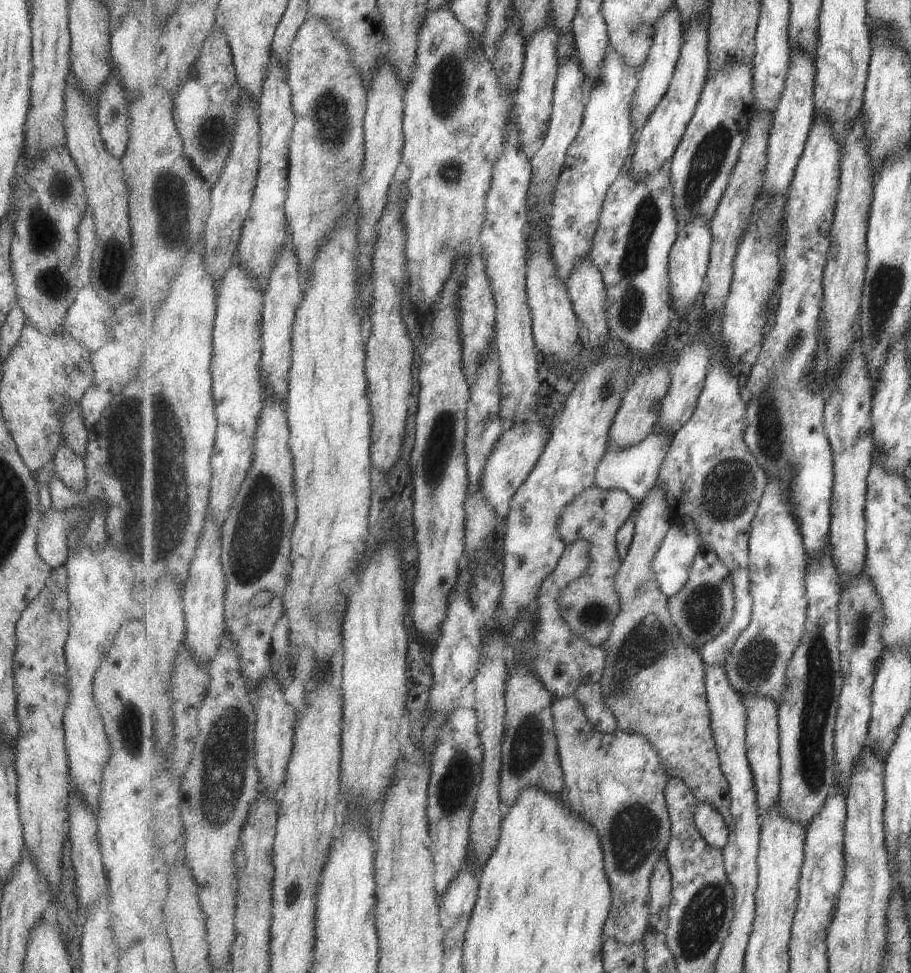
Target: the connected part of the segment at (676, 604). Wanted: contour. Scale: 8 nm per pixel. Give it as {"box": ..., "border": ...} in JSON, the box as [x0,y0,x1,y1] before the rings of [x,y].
{"box":[669,546,736,651],"border":[[[701,546],[693,562],[689,581],[681,592],[669,598],[669,610],[673,614],[673,624],[677,626],[681,638],[685,640],[685,644],[692,646],[693,650],[700,651],[709,642],[719,638],[732,625],[736,606],[736,587],[732,572],[717,556],[715,550]]]}

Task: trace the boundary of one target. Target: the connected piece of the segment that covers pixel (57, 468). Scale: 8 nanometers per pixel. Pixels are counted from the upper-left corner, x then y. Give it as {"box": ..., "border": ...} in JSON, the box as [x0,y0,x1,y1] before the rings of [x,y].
{"box":[52,443,85,491],"border":[[[60,443],[52,461],[53,471],[61,478],[66,491],[81,491],[85,487],[84,460]]]}

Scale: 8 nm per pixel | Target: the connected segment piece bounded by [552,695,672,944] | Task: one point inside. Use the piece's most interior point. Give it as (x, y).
(618, 781)

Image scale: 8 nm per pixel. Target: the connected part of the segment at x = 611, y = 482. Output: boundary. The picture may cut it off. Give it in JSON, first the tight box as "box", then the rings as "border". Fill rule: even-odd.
{"box":[595,430,675,504],"border":[[[653,430],[641,444],[621,448],[608,444],[605,457],[601,458],[600,466],[597,466],[595,485],[604,490],[620,489],[631,495],[635,504],[641,504],[649,490],[657,484],[657,477],[664,469],[668,461],[670,447],[673,446],[675,434],[665,430],[665,434],[659,434]]]}

